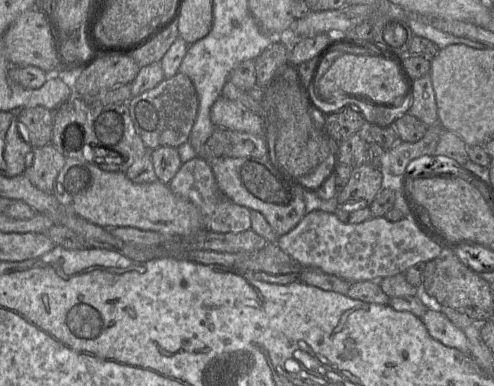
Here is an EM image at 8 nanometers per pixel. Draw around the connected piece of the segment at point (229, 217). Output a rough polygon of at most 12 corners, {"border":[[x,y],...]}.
{"border":[[196,156],[167,185],[198,208],[205,230],[251,228],[250,210],[220,191]]}

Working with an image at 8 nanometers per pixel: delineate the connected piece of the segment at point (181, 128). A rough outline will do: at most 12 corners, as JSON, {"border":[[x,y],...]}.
{"border":[[178,72],[131,98],[149,150],[189,139],[198,113],[190,78]]}

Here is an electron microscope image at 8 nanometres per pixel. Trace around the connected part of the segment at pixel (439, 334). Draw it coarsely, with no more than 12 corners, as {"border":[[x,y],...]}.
{"border":[[428,309],[421,320],[435,340],[469,353],[466,335],[445,314]]}

